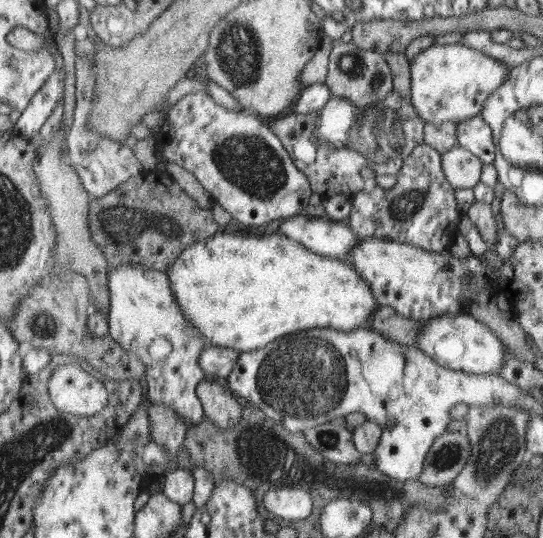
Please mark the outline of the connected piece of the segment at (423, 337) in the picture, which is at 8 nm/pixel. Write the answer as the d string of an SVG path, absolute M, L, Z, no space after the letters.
M434 316L427 320L417 335L417 347L426 355L431 356L445 368L470 372L471 374L498 374L505 365L507 356L502 349L502 342L494 333L493 328L471 317Z

